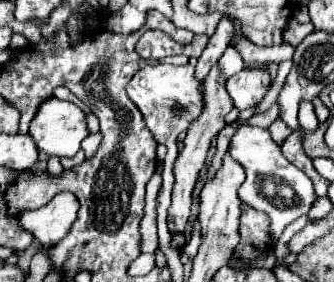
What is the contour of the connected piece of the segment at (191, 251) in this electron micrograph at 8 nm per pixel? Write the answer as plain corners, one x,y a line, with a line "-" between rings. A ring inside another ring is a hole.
198,218
191,224
192,226
192,236
187,241
183,249
180,250
180,255
185,252
189,254
191,258
193,258
197,254
197,250
201,244
201,233
200,233
200,223

